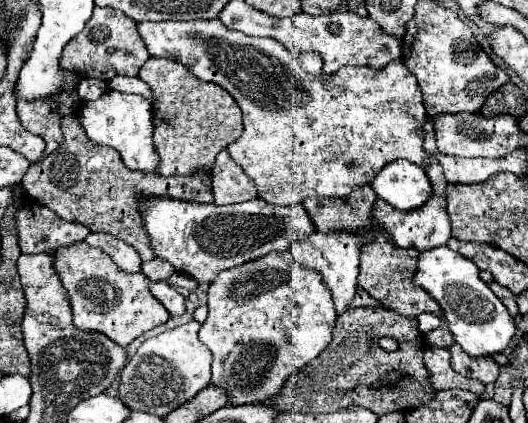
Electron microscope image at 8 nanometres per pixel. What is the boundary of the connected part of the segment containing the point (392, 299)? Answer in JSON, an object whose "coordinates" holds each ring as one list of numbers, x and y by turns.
{"coordinates":[[377,234,373,240,369,240,363,246,361,252,361,274,359,274,359,288,367,290,375,300,379,300,385,308,395,310,403,316,419,316,421,312,435,312,439,316,443,316,439,304,423,290,423,288,415,288,413,282,413,274,415,274,415,266,417,266,417,258,419,252,415,248,411,250,403,250,397,248,389,242,389,236,381,236]]}

